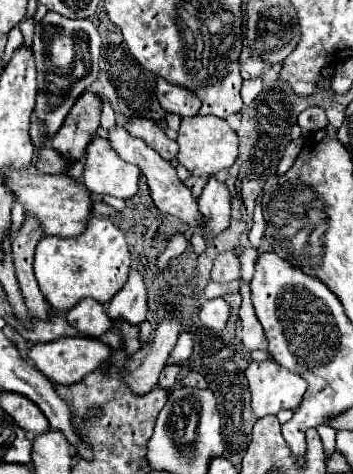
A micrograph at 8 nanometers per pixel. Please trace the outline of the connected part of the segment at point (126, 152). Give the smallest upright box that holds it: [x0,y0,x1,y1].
[107,124,203,228]

